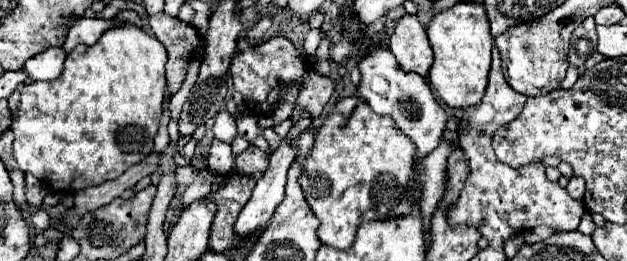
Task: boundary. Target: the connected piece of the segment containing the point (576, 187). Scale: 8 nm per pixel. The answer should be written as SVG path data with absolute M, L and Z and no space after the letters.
M571 177L571 179L569 179L569 185L567 185L567 191L573 195L573 199L583 201L583 193L585 193L585 181L583 181L581 177Z

